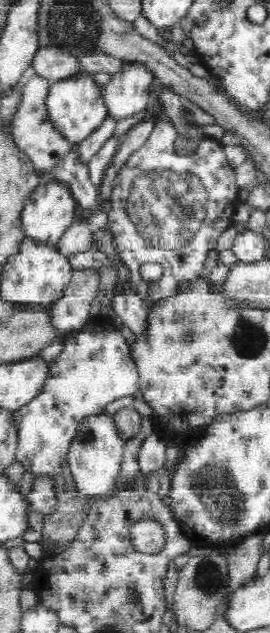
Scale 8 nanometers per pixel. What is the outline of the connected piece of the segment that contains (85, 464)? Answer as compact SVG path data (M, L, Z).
M92 415L86 417L71 441L67 454L67 473L80 495L98 498L115 490L121 477L125 440L118 435L114 417Z

